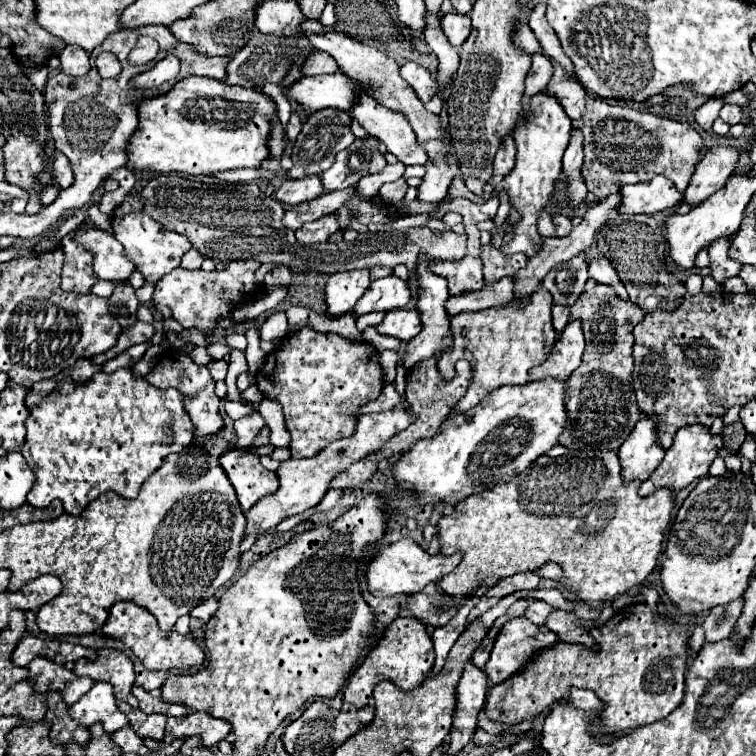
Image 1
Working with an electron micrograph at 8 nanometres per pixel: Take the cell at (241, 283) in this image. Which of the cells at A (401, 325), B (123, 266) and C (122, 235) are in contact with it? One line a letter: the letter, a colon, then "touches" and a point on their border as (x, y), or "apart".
A: apart
B: apart
C: touches (166, 274)

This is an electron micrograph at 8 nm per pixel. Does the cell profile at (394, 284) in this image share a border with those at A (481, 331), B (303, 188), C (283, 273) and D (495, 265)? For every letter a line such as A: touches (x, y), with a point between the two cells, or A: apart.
A: apart
B: apart
C: apart
D: apart

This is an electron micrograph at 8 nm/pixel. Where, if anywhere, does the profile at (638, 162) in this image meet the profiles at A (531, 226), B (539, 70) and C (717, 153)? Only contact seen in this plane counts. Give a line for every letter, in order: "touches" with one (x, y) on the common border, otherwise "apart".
A: touches (561, 108)
B: touches (551, 75)
C: touches (694, 170)

